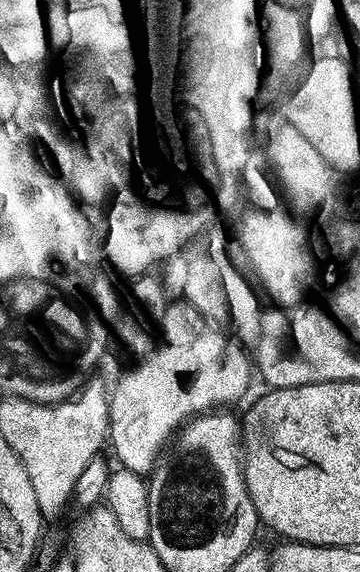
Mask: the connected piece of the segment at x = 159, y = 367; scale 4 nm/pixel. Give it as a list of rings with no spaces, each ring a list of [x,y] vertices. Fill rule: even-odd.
[[[188,310],[180,319],[176,322],[176,327],[168,334],[168,342],[162,343],[162,341],[157,345],[154,351],[143,359],[139,364],[141,366],[136,366],[133,370],[128,370],[120,379],[116,382],[116,387],[111,387],[110,397],[108,399],[108,437],[110,439],[110,447],[116,453],[116,458],[121,467],[126,470],[132,470],[136,474],[144,476],[151,471],[152,467],[156,465],[158,461],[158,455],[167,447],[171,437],[184,425],[185,422],[190,418],[196,417],[198,414],[206,414],[217,408],[227,407],[229,404],[227,402],[236,402],[244,393],[248,390],[248,381],[251,380],[252,374],[254,378],[254,366],[250,361],[250,354],[248,354],[245,347],[242,345],[239,337],[233,336],[232,338],[228,335],[229,327],[222,323],[208,322],[208,318],[200,310]]]

